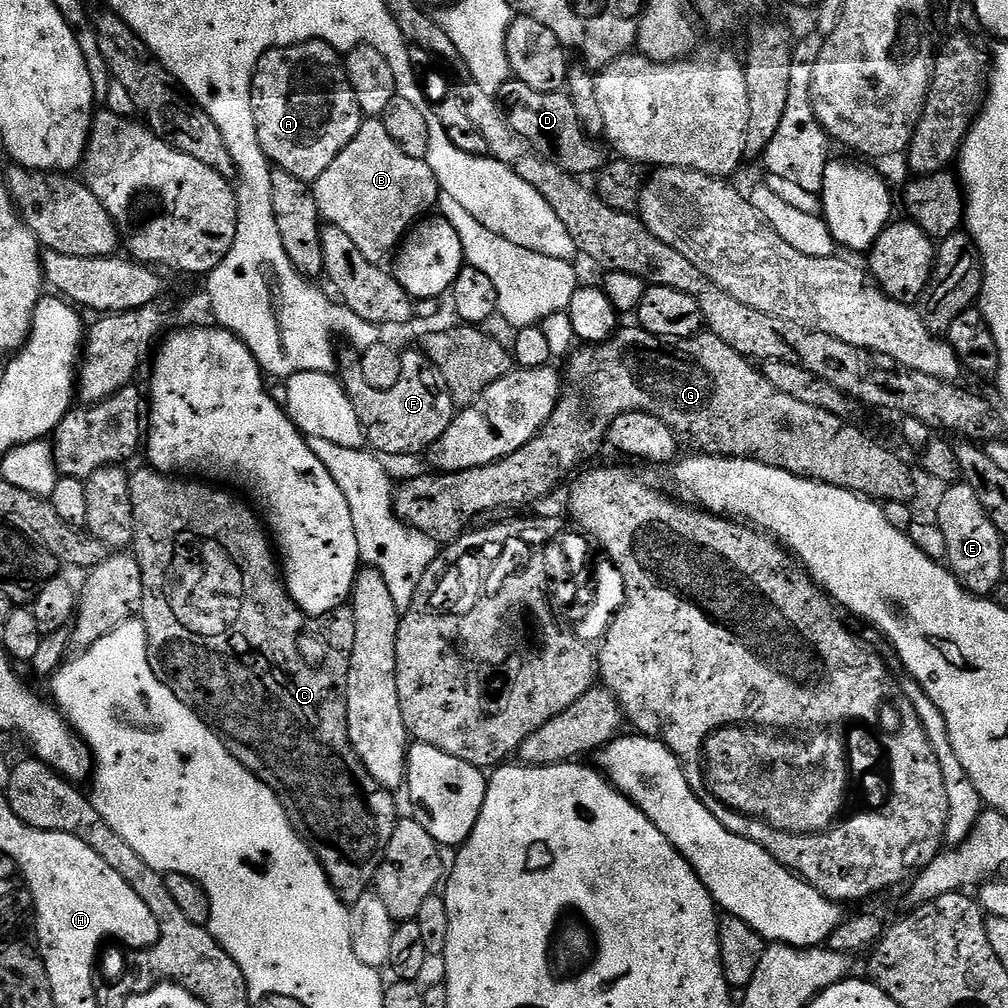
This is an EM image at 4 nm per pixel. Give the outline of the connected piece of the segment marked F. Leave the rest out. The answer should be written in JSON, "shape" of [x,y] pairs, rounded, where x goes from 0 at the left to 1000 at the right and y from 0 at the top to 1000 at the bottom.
{"shape":[[[345,347],[345,350],[342,353],[340,350],[335,357],[335,376],[341,382],[341,387],[350,400],[351,407],[354,408],[364,439],[368,447],[381,454],[413,452],[416,448],[424,449],[429,441],[435,438],[435,435],[442,431],[446,419],[452,414],[454,408],[454,402],[448,398],[448,392],[442,383],[442,375],[438,375],[438,367],[435,367],[435,363],[419,347],[412,348],[400,350],[399,375],[387,387],[371,387],[371,383],[363,379],[357,366],[357,353],[352,348]]]}

